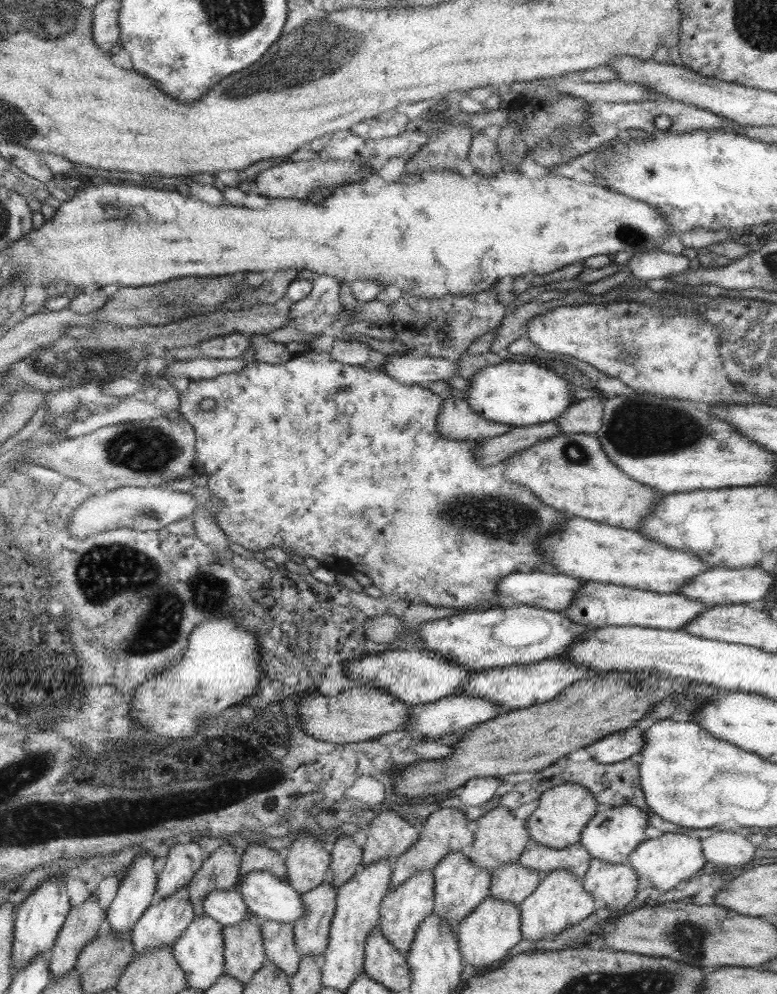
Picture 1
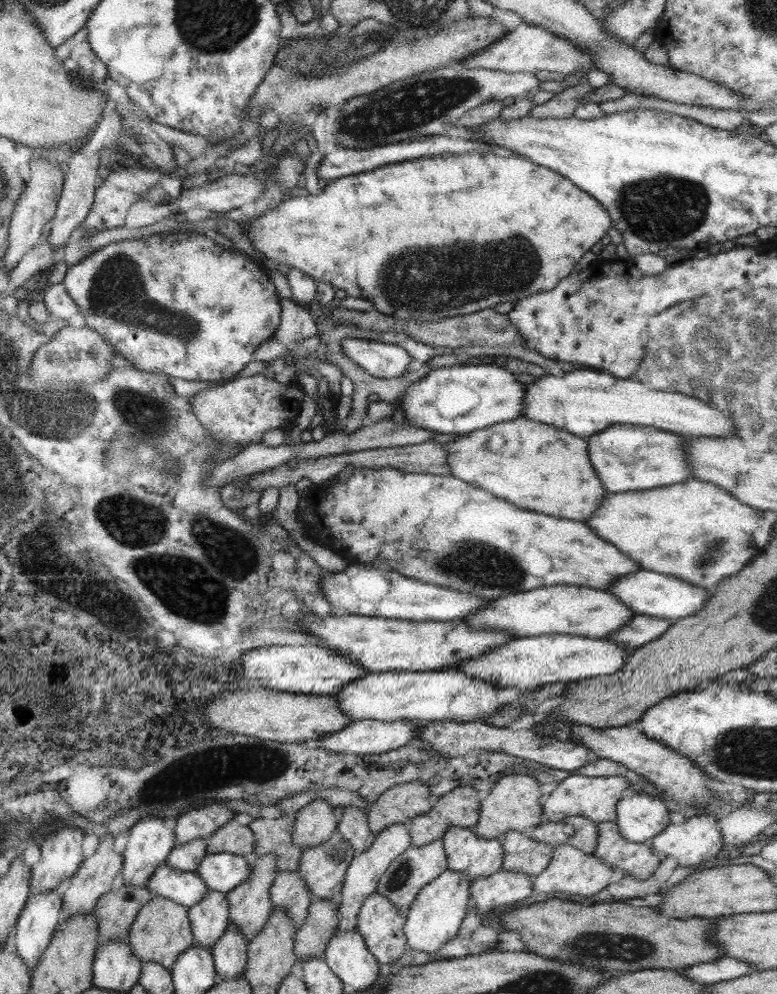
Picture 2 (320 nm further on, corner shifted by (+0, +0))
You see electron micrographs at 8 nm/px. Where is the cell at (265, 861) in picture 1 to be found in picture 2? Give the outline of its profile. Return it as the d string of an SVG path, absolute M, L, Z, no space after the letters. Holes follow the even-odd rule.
M259 817L249 824L255 832L255 856L273 854L277 858L278 871L298 871L303 851L292 840L293 823L282 817Z

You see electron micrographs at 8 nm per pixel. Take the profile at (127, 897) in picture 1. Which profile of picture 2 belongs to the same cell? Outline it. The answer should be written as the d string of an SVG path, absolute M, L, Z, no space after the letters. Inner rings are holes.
M142 818L128 831L121 872L126 885L145 887L174 848L176 835L158 818Z

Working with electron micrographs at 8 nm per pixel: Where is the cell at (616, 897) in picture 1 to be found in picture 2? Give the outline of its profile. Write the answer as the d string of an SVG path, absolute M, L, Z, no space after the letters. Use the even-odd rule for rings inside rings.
M599 822L597 829L597 847L593 855L613 870L623 870L625 875L646 880L660 866L660 853L648 844L626 840L615 822Z

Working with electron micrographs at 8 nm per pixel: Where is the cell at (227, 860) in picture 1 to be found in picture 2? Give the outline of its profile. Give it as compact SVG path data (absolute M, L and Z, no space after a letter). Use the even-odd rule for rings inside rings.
M230 819L206 838L205 842L206 850L210 854L227 852L250 858L255 852L256 837L248 825Z

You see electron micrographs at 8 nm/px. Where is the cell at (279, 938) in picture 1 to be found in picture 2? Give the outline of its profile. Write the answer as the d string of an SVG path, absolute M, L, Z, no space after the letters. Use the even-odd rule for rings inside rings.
M277 871L270 887L273 906L284 909L296 928L304 924L308 907L314 899L298 871Z

